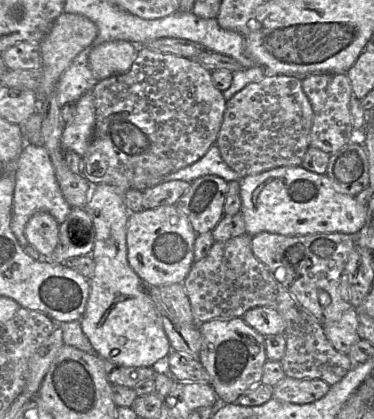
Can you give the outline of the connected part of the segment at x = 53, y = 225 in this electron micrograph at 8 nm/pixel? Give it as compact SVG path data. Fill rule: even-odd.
M37 212L27 222L25 236L43 257L50 257L59 243L59 226L49 213Z

